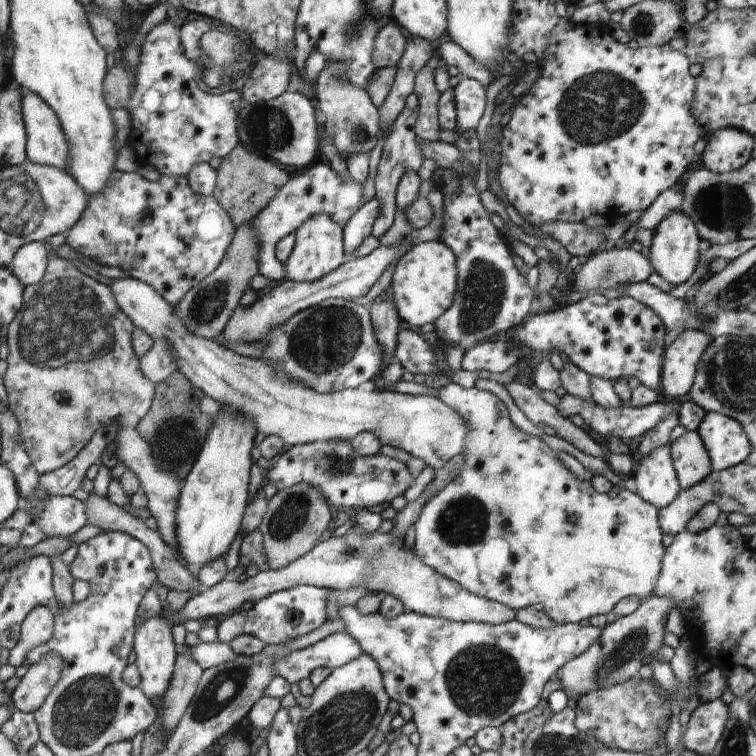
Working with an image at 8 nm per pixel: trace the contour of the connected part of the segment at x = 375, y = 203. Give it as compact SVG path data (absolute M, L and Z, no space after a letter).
M374 197L352 214L351 220L344 227L344 250L349 257L371 234L374 220L381 212L382 200Z

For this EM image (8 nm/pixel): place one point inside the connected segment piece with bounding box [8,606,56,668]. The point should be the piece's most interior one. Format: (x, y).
(40, 625)

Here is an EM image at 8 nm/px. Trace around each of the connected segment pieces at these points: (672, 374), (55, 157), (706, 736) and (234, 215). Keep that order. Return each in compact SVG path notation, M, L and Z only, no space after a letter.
M683 330L668 346L663 360L664 393L672 398L686 396L695 382L699 362L713 338L700 330Z
M33 90L24 97L24 116L29 143L27 153L34 164L69 170L72 146L59 114Z
M721 698L701 703L692 712L686 726L682 738L685 750L700 755L712 753L723 736L728 720L728 704Z
M240 144L235 150L222 159L216 171L217 180L213 197L224 210L231 215L232 222L238 228L244 223L250 223L263 209L266 209L271 198L288 182L288 174L278 168L273 160L266 160L260 155L252 154L247 147Z

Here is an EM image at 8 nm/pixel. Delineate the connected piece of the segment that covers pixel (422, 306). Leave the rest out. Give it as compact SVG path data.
M439 239L414 245L396 264L391 289L400 318L412 328L438 320L450 306L456 292L456 256Z

